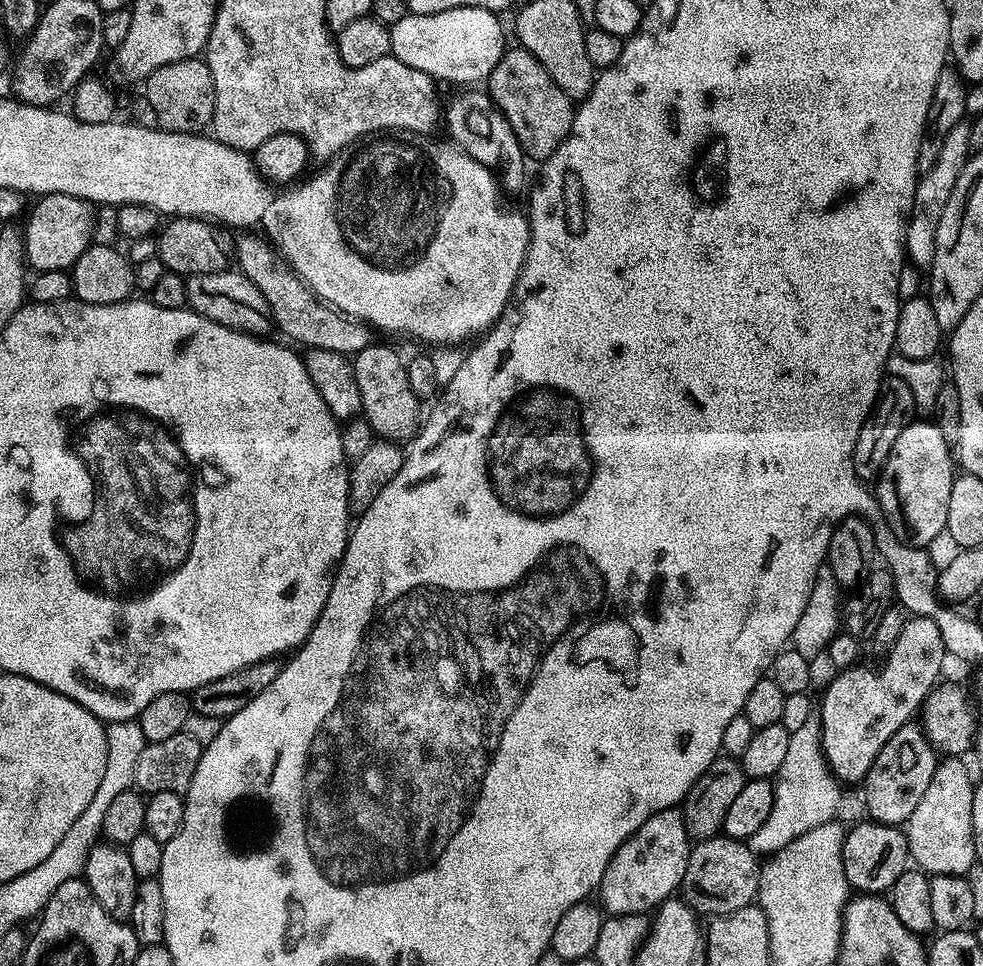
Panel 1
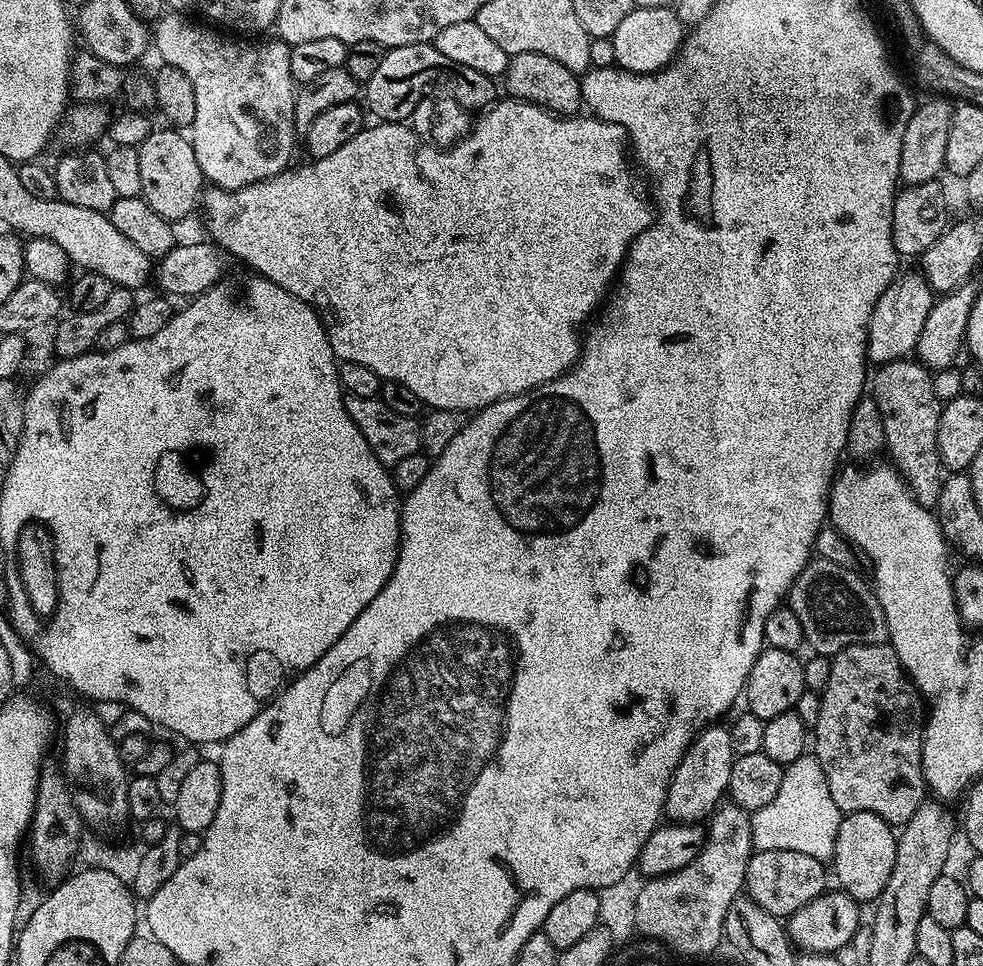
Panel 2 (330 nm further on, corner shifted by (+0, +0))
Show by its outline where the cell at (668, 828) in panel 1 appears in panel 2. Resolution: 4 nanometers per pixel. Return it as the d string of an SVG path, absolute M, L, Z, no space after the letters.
M713 722L700 731L684 751L682 762L678 762L668 784L668 797L664 803L667 819L681 824L703 821L725 799L736 757L731 746L731 734L723 723Z

